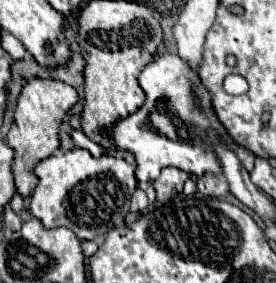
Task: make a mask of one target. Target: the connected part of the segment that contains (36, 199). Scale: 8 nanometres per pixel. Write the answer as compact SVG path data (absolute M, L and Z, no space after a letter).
M83 148L41 160L35 166L35 174L39 184L31 196L31 214L39 218L45 228L71 228L81 240L97 240L115 228L119 220L125 220L131 196L137 190L135 168L121 156L103 154L95 158Z

